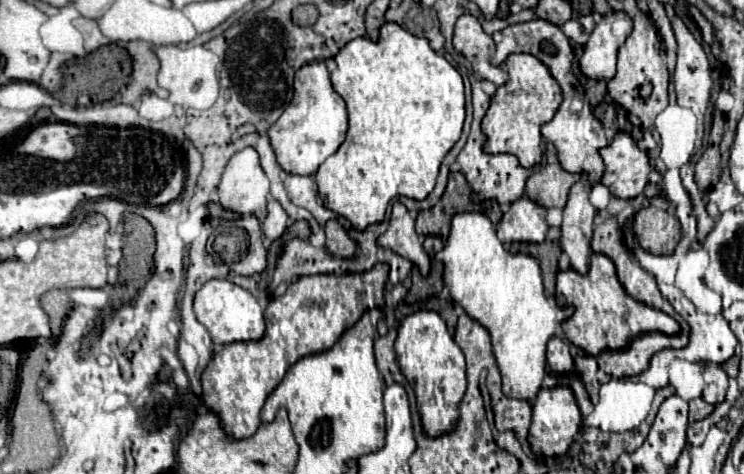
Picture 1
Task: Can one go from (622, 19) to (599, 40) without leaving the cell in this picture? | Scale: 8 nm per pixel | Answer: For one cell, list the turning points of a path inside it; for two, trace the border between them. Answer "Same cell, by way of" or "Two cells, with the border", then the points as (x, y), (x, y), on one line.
Same cell, by way of (608, 24), (596, 37)

